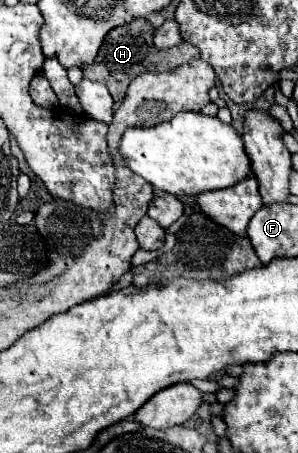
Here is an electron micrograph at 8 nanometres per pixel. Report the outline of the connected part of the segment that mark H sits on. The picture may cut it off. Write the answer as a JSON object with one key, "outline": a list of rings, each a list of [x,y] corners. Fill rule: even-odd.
{"outline":[[[134,19],[132,25],[114,27],[104,37],[104,43],[102,43],[102,47],[100,47],[94,63],[82,67],[84,77],[104,83],[108,87],[110,95],[114,97],[114,101],[118,103],[118,101],[124,99],[130,81],[134,77],[138,77],[140,73],[146,73],[146,71],[170,71],[170,69],[176,69],[178,65],[188,63],[190,59],[194,59],[194,57],[200,55],[200,49],[192,47],[188,41],[182,41],[180,45],[176,45],[172,49],[160,51],[152,43],[152,33],[154,33],[154,27],[146,19]]]}

